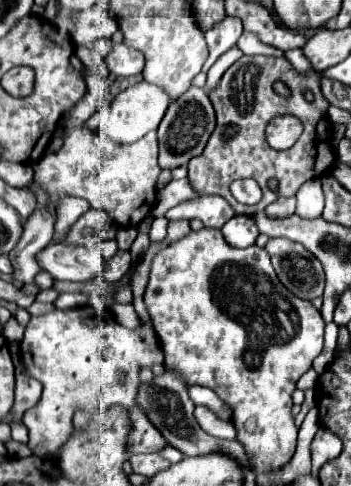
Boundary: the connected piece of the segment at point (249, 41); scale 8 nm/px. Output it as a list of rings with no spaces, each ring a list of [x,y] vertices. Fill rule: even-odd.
[[[242,32],[242,36],[238,38],[238,44],[236,44],[244,54],[266,54],[266,56],[278,56],[278,58],[286,58],[282,50],[278,48],[272,48],[272,46],[262,46],[262,42],[258,42],[258,38],[254,38],[254,34],[246,34]]]

